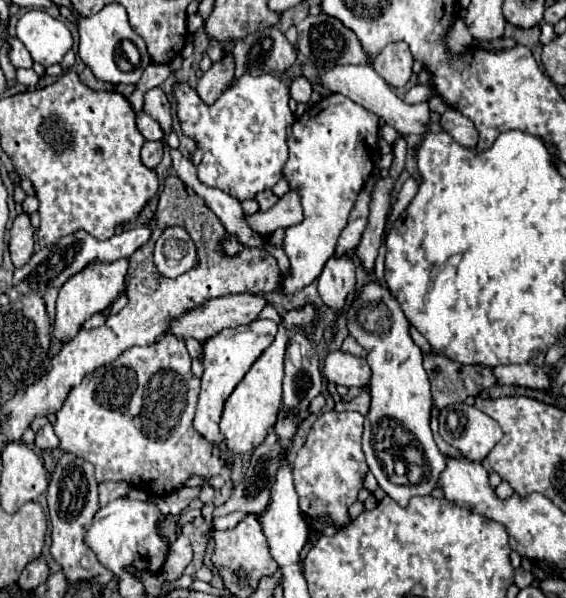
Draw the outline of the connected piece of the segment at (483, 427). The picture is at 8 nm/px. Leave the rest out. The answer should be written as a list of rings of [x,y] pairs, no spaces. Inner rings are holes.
[[[463,404],[461,408],[443,408],[439,412],[439,434],[447,444],[461,450],[463,456],[473,462],[481,462],[503,436],[495,420],[491,420],[475,406],[467,404]],[[451,410],[459,414],[459,426],[455,430],[451,430],[447,424]]]

